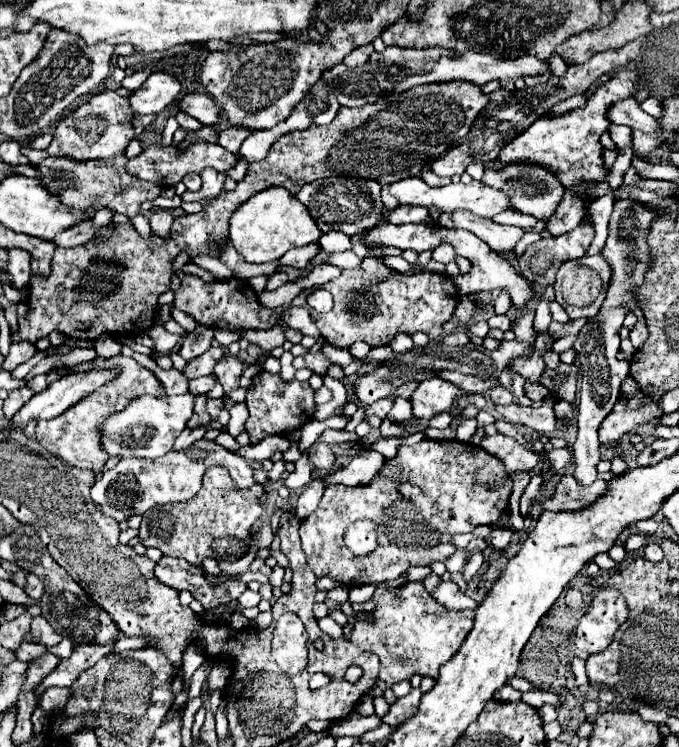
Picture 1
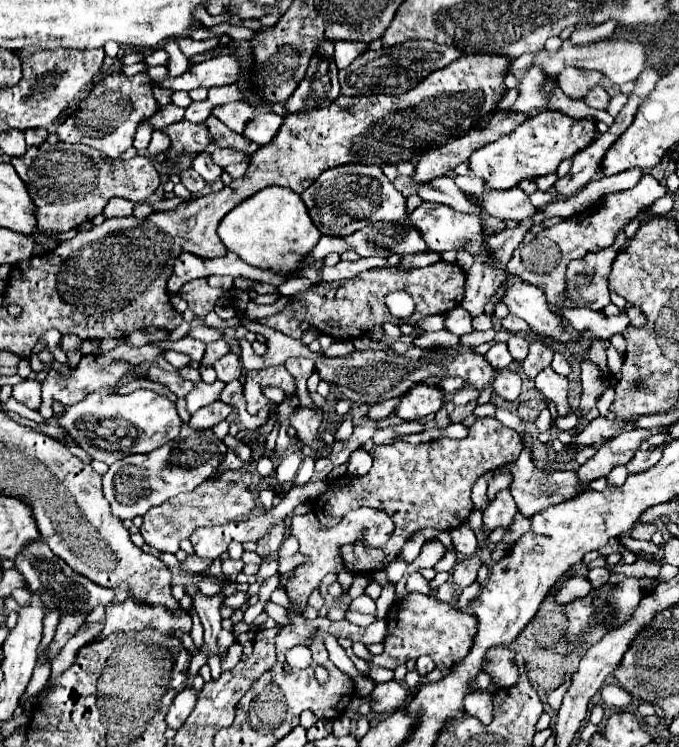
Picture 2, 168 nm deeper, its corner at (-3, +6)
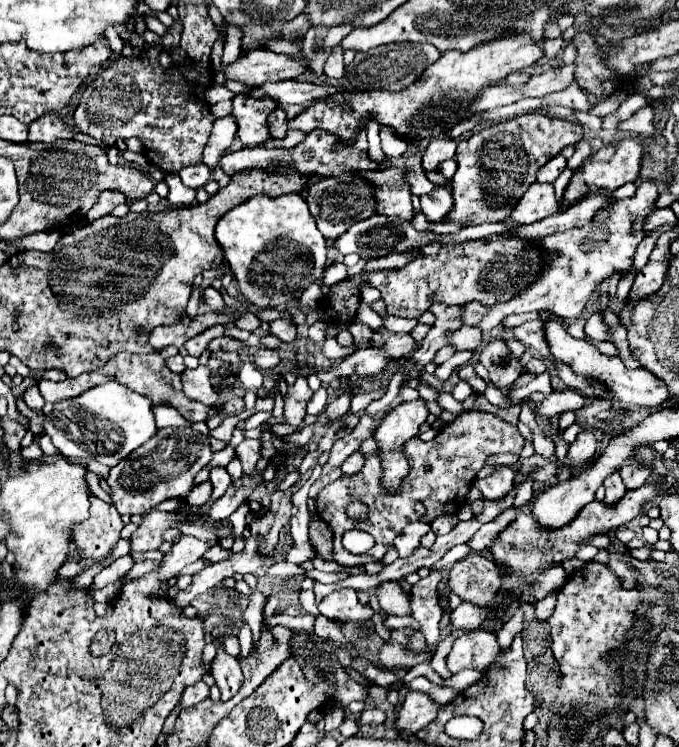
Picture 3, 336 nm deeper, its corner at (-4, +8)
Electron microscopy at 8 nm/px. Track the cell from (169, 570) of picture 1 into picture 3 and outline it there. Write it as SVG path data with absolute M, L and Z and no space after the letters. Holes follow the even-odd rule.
M221 638L215 640L215 646L217 646L217 654L215 654L213 664L211 664L211 674L221 690L221 698L229 700L241 688L243 672L241 672L239 660L235 656L227 654L227 650L223 648Z

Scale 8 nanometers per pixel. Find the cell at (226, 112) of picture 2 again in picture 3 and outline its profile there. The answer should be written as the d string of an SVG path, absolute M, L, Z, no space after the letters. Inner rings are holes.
M233 98L233 118L237 122L237 138L247 146L269 140L267 116L277 106L271 98Z

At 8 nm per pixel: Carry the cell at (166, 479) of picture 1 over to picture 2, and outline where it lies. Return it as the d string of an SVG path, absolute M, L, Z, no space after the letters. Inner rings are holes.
M188 424L180 428L176 442L166 442L148 454L130 454L120 462L114 462L102 476L104 496L110 502L112 514L126 520L144 516L150 508L174 498L180 492L194 490L200 482L210 478L212 470L220 464L226 454L226 444L220 442L212 430L194 430Z

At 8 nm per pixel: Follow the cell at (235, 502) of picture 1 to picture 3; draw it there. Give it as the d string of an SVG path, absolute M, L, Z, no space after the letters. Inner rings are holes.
M181 502L179 510L173 512L163 512L163 510L151 510L139 528L131 536L131 550L133 552L147 552L147 550L157 550L163 544L163 534L169 528L179 528L181 524L195 520L197 514L187 502Z

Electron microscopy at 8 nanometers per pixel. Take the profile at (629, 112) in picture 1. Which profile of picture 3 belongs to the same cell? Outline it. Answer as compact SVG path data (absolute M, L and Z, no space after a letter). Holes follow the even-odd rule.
M573 64L547 70L540 75L533 75L524 85L522 92L526 98L536 98L546 94L565 90L573 82Z

